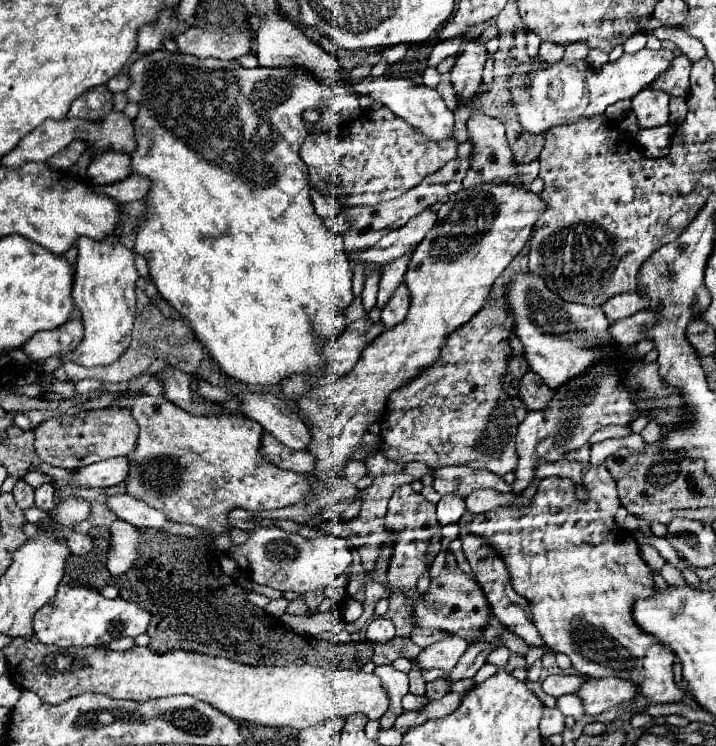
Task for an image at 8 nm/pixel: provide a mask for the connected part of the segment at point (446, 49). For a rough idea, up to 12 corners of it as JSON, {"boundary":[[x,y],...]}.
{"boundary":[[463,37],[437,43],[429,55],[429,65],[437,67],[445,57],[457,55]]}

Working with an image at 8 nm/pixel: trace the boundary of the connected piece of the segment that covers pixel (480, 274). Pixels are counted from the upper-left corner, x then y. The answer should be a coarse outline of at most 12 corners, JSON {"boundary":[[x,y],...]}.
{"boundary":[[463,189],[405,273],[405,321],[299,399],[333,487],[391,391],[435,365],[543,211]]}

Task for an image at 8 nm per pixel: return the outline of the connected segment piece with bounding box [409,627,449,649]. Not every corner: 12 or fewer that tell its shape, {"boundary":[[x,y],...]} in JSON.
{"boundary":[[415,627],[409,637],[425,649],[449,633]]}

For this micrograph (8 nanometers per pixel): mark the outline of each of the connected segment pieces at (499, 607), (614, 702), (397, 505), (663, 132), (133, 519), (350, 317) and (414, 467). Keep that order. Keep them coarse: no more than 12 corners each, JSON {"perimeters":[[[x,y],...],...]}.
{"perimeters":[[[461,531],[465,557],[493,615],[527,647],[545,643],[529,601],[481,537]],[[585,679],[575,695],[585,715],[635,699],[631,681]],[[401,485],[389,501],[387,521],[407,531],[413,507],[433,507],[411,485]],[[669,125],[641,129],[637,143],[645,157],[665,157],[671,147]],[[129,495],[107,497],[107,507],[135,527],[161,529],[161,511]],[[361,298],[345,309],[345,320],[352,323],[366,315]],[[407,463],[405,473],[421,479],[423,475],[433,473],[423,463]]]}

